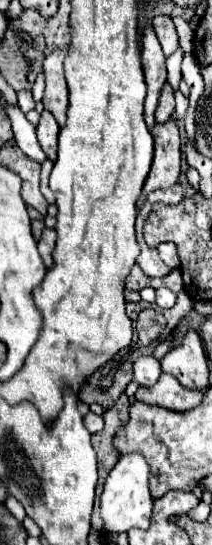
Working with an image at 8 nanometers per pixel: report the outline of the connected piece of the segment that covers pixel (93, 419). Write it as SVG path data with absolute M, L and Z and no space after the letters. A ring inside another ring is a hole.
M88 413L88 415L84 417L84 425L86 425L86 429L88 429L90 433L98 433L98 431L104 429L104 419L102 419L100 415Z

